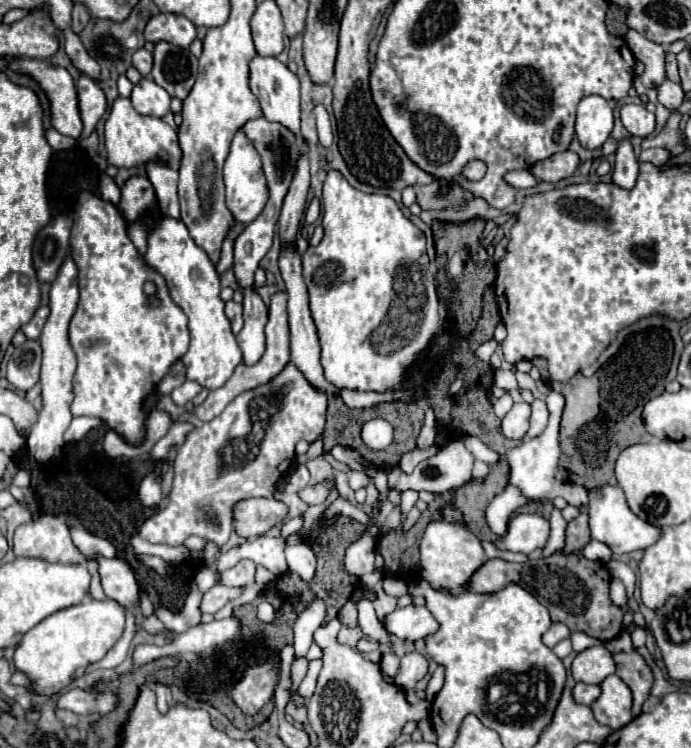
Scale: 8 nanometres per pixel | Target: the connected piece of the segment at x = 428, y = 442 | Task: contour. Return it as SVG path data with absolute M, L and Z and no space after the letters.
M429 407L425 414L423 426L416 440L417 447L427 448L434 445L434 438L436 433L437 428L434 411L431 407Z

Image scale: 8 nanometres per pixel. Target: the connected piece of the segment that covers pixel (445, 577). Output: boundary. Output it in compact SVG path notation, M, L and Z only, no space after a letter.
M434 520L426 526L420 542L420 568L422 568L422 578L426 578L434 588L444 588L450 590L452 594L466 592L470 576L484 562L486 562L484 548L468 528L440 520Z

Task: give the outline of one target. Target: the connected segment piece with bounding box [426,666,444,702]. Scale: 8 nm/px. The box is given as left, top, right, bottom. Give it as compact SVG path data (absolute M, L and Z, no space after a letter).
M438 666L436 668L436 672L432 674L432 678L430 678L430 682L428 682L428 686L426 686L426 700L428 702L432 702L434 700L434 696L436 696L436 692L442 688L442 684L444 684L444 672L442 672L444 668L442 666Z

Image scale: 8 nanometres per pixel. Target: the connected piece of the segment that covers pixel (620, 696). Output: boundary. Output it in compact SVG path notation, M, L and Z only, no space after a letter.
M616 674L606 676L600 688L602 694L592 704L594 718L612 730L618 730L632 720L632 692Z

